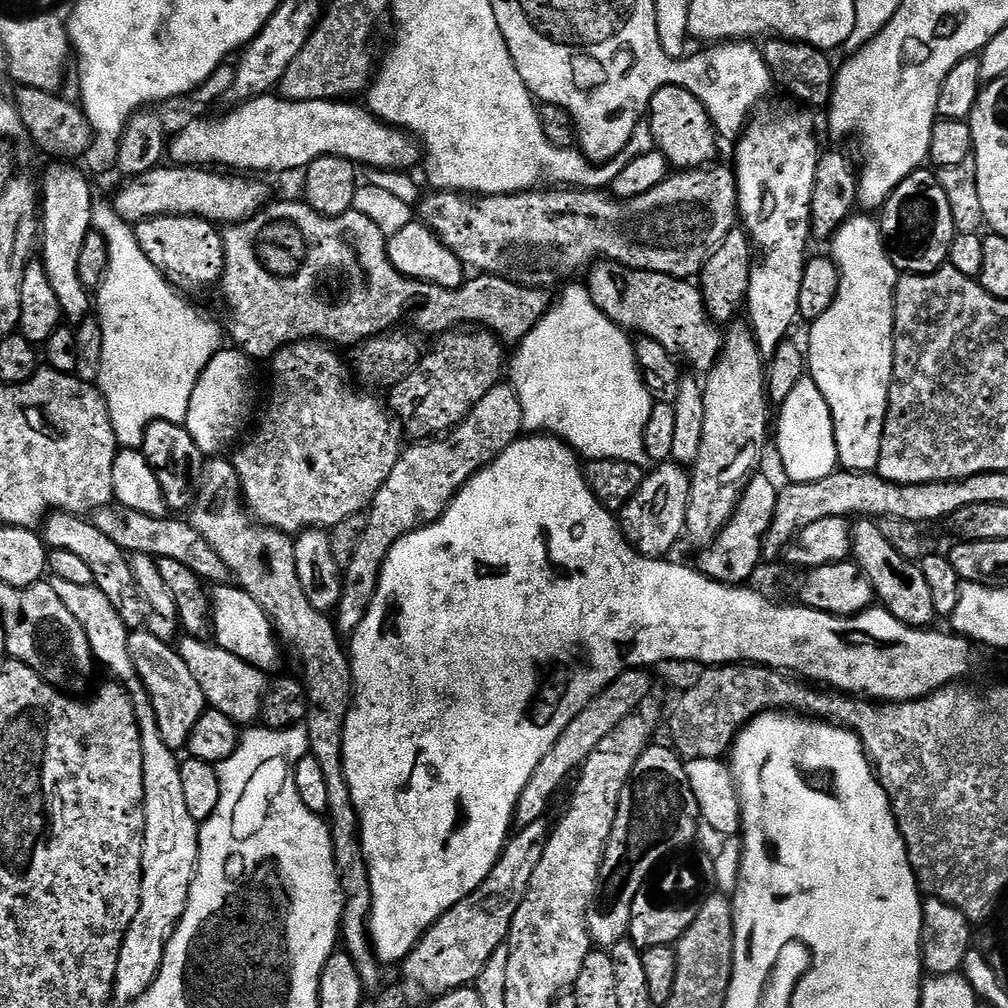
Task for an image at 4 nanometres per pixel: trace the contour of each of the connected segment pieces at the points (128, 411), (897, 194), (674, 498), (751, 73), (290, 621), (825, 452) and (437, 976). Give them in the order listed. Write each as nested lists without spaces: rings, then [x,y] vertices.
[[[100,202],[93,203],[92,227],[99,230],[102,238],[108,241],[108,269],[94,296],[94,312],[102,330],[98,387],[108,407],[116,440],[128,446],[136,446],[141,443],[148,425],[156,420],[175,424],[187,421],[190,394],[194,394],[194,386],[208,363],[221,351],[220,332],[194,305],[187,304],[184,301],[187,299],[169,284],[167,278],[156,269],[154,262],[142,254],[136,245],[135,227],[119,219],[109,205],[107,208]]]
[[[924,171],[911,172],[892,191],[878,216],[880,232],[884,235],[884,249],[900,274],[936,272],[945,267],[952,239],[958,234],[946,190],[942,190],[935,171]]]
[[[660,462],[653,472],[645,475],[642,486],[632,497],[632,501],[621,508],[618,523],[629,544],[652,560],[667,557],[668,551],[679,542],[686,532],[686,510],[690,506],[691,475],[675,462]]]
[[[746,40],[716,42],[705,52],[693,51],[678,60],[676,88],[690,90],[712,119],[717,137],[724,136],[729,142],[735,141],[744,131],[750,117],[757,111],[760,99],[774,88],[770,70],[764,61],[764,53],[755,43]]]
[[[212,458],[204,465],[204,478],[200,485],[200,491],[196,498],[196,503],[192,505],[190,509],[190,523],[196,527],[198,534],[202,534],[202,538],[206,538],[206,542],[211,548],[216,551],[218,556],[222,558],[222,562],[226,562],[231,579],[235,581],[239,587],[246,590],[246,594],[250,594],[250,598],[254,598],[254,602],[258,602],[258,606],[262,606],[262,610],[266,610],[266,614],[272,619],[272,627],[276,629],[277,637],[285,649],[288,648],[296,655],[296,660],[300,663],[300,668],[304,671],[302,675],[302,683],[308,693],[308,718],[306,721],[306,727],[308,729],[308,750],[311,756],[318,758],[318,763],[322,766],[322,774],[326,778],[327,787],[327,803],[328,810],[326,813],[326,823],[330,831],[332,831],[332,845],[334,846],[334,854],[336,855],[336,871],[340,873],[340,886],[344,889],[344,916],[340,919],[340,940],[342,941],[343,951],[348,953],[348,957],[352,959],[354,966],[357,967],[357,972],[360,975],[361,982],[364,984],[365,989],[372,990],[372,988],[379,989],[380,984],[380,971],[382,971],[382,965],[379,960],[376,959],[376,954],[372,950],[372,937],[368,934],[368,915],[372,912],[372,892],[369,890],[368,882],[368,868],[364,863],[364,852],[360,849],[360,819],[356,813],[356,807],[352,801],[352,795],[350,794],[350,788],[346,782],[346,774],[344,773],[344,723],[348,717],[348,711],[352,708],[354,703],[354,685],[352,682],[352,665],[350,663],[349,653],[346,651],[340,643],[342,643],[342,637],[336,630],[336,626],[331,615],[323,612],[316,612],[314,606],[310,606],[310,601],[306,598],[306,590],[302,590],[302,582],[298,582],[298,566],[294,562],[294,540],[287,532],[279,532],[276,528],[265,528],[263,524],[257,524],[250,519],[249,513],[242,510],[242,493],[240,491],[240,479],[236,473],[236,465],[231,459],[228,458]]]
[[[804,375],[802,382],[794,386],[790,398],[779,405],[780,421],[774,424],[774,444],[780,455],[780,464],[789,477],[789,481],[804,484],[807,480],[821,480],[837,471],[840,455],[834,438],[834,422],[830,414],[830,406],[826,406],[826,398],[822,390],[812,380],[811,375]]]
[[[547,819],[539,820],[509,835],[482,886],[434,921],[402,961],[406,983],[421,988],[428,998],[475,985],[482,970],[486,970],[486,962],[490,962],[490,954],[505,947],[514,914],[518,914],[518,906],[522,906],[522,898],[526,898],[526,890],[530,886],[530,878],[534,878],[538,862],[542,862],[542,850],[546,850],[550,831],[548,823]]]

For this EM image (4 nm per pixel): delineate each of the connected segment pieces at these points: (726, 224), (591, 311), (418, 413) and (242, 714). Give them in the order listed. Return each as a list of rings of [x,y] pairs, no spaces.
[[[713,162],[702,168],[689,168],[687,170],[676,170],[667,176],[654,190],[646,190],[638,198],[629,200],[618,200],[615,196],[604,190],[552,190],[556,192],[540,192],[541,190],[529,190],[527,192],[510,192],[507,196],[485,196],[477,195],[473,198],[468,194],[459,192],[433,191],[432,196],[425,195],[418,205],[418,216],[428,229],[447,246],[464,263],[465,269],[475,270],[480,274],[500,276],[515,284],[521,284],[524,288],[543,288],[552,290],[555,284],[563,285],[571,281],[593,264],[601,260],[613,260],[624,268],[633,268],[636,272],[657,272],[672,276],[676,280],[688,280],[699,277],[700,271],[710,262],[710,254],[722,246],[726,234],[730,234],[738,224],[738,190],[736,189],[736,173],[731,167],[728,168],[721,162]]]
[[[580,282],[569,283],[563,289],[565,292],[561,294],[560,301],[557,304],[555,301],[549,307],[548,313],[532,327],[530,334],[526,334],[526,338],[520,341],[515,349],[515,352],[517,351],[516,357],[513,360],[511,357],[510,376],[512,372],[512,380],[510,379],[510,384],[511,387],[516,389],[518,402],[522,406],[524,428],[532,434],[555,436],[557,440],[562,440],[565,444],[571,446],[572,451],[585,461],[617,460],[618,462],[630,462],[631,464],[639,464],[641,466],[647,465],[649,459],[644,449],[644,431],[646,430],[646,422],[650,422],[650,410],[654,401],[648,392],[647,386],[644,384],[644,374],[641,372],[640,367],[636,365],[636,350],[633,341],[630,339],[629,333],[619,328],[614,322],[610,322],[610,318],[606,318],[606,314],[602,314],[602,310],[598,310],[598,306],[594,306],[587,287],[583,283],[576,283]]]
[[[449,330],[435,341],[436,349],[432,353],[421,355],[420,364],[399,384],[391,385],[392,397],[387,397],[386,404],[393,416],[402,422],[402,427],[413,441],[423,442],[439,437],[456,427],[469,416],[478,402],[490,394],[501,383],[506,372],[505,345],[499,336],[487,330]]]
[[[185,635],[183,639],[178,644],[180,657],[186,666],[190,666],[190,674],[198,678],[198,686],[202,686],[205,701],[226,714],[226,718],[233,720],[237,726],[255,725],[261,719],[260,707],[264,705],[265,673],[242,658],[222,650],[215,642],[190,635]]]

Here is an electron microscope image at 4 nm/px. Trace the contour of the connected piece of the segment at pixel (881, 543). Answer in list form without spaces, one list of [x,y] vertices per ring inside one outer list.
[[[860,518],[852,524],[851,559],[872,583],[875,599],[887,612],[894,614],[898,622],[911,628],[927,629],[931,625],[928,623],[937,619],[934,598],[930,595],[930,586],[926,583],[926,576],[922,574],[919,563],[908,560],[898,550],[894,550],[894,546],[882,538],[882,530],[878,530],[875,519]]]

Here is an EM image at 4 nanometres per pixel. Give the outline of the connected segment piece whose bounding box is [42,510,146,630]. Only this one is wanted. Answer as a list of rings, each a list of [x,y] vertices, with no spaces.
[[[53,511],[51,515],[43,521],[42,535],[45,544],[49,549],[70,550],[77,558],[82,558],[86,566],[90,566],[90,574],[94,574],[94,586],[110,598],[110,606],[118,610],[124,625],[129,630],[140,630],[146,624],[146,605],[144,596],[138,590],[134,582],[134,574],[130,570],[129,553],[123,552],[118,546],[118,542],[113,542],[111,538],[106,538],[102,530],[92,523],[91,519],[80,514],[71,512]]]

